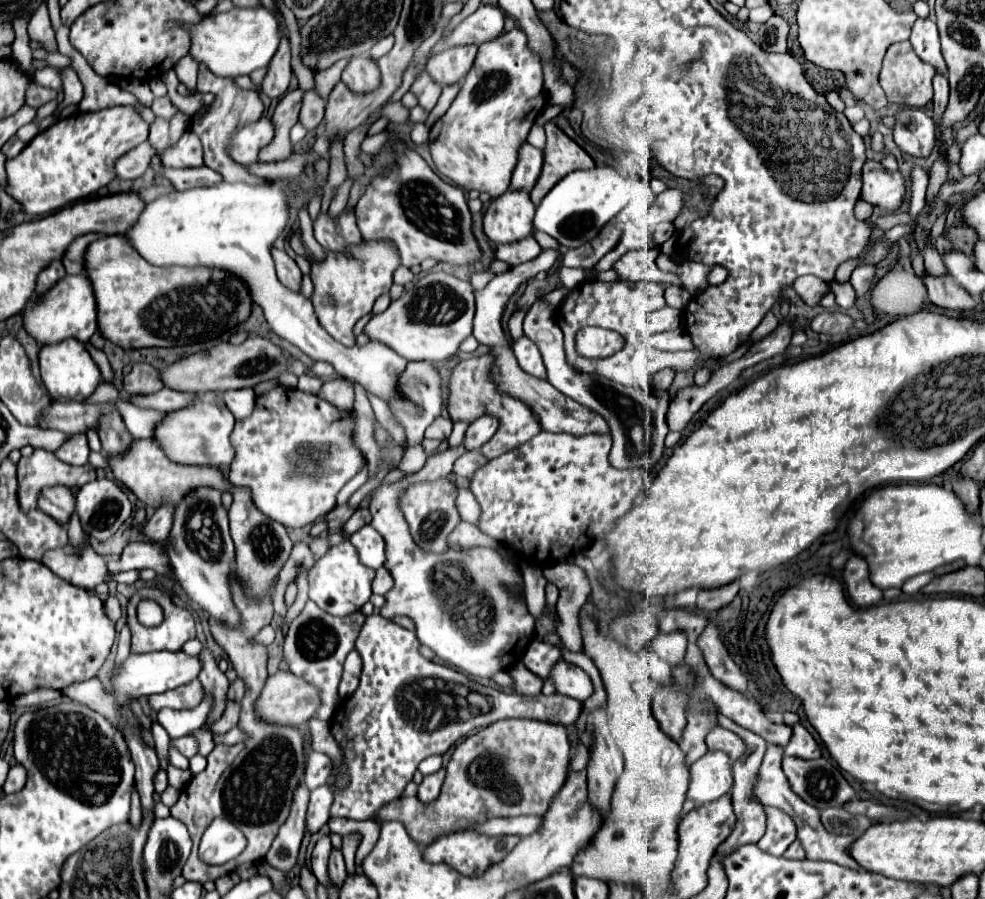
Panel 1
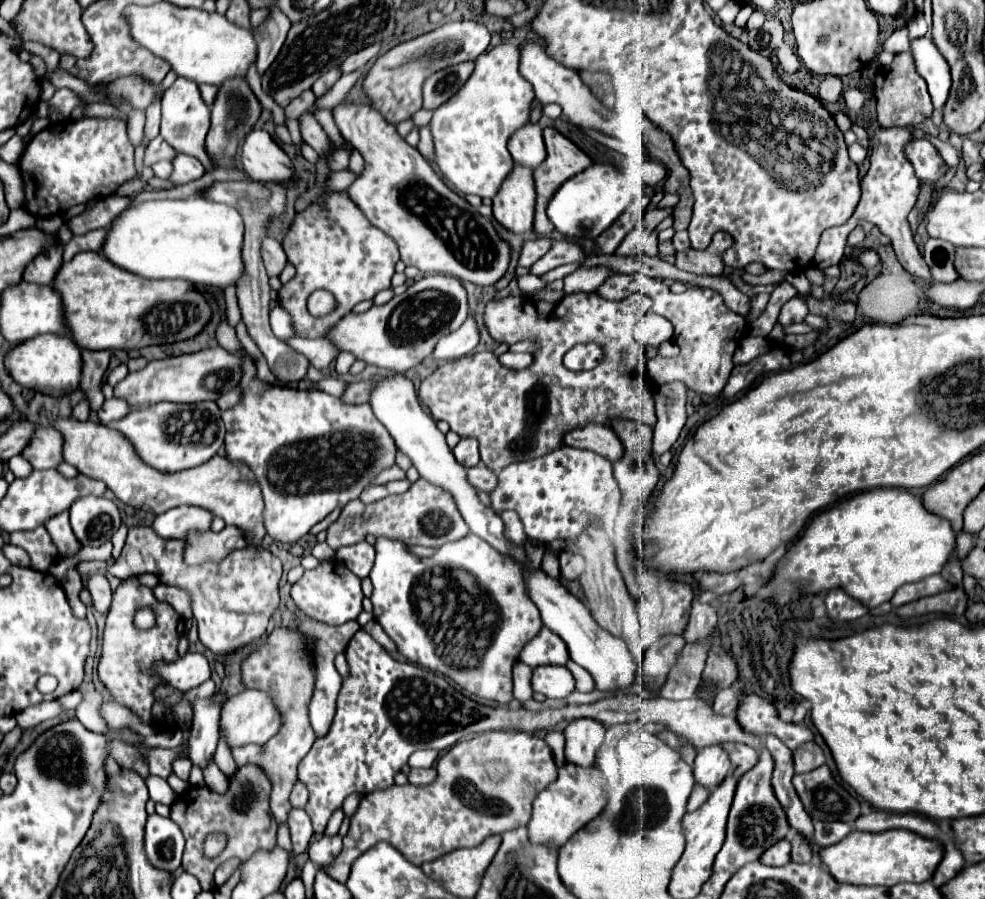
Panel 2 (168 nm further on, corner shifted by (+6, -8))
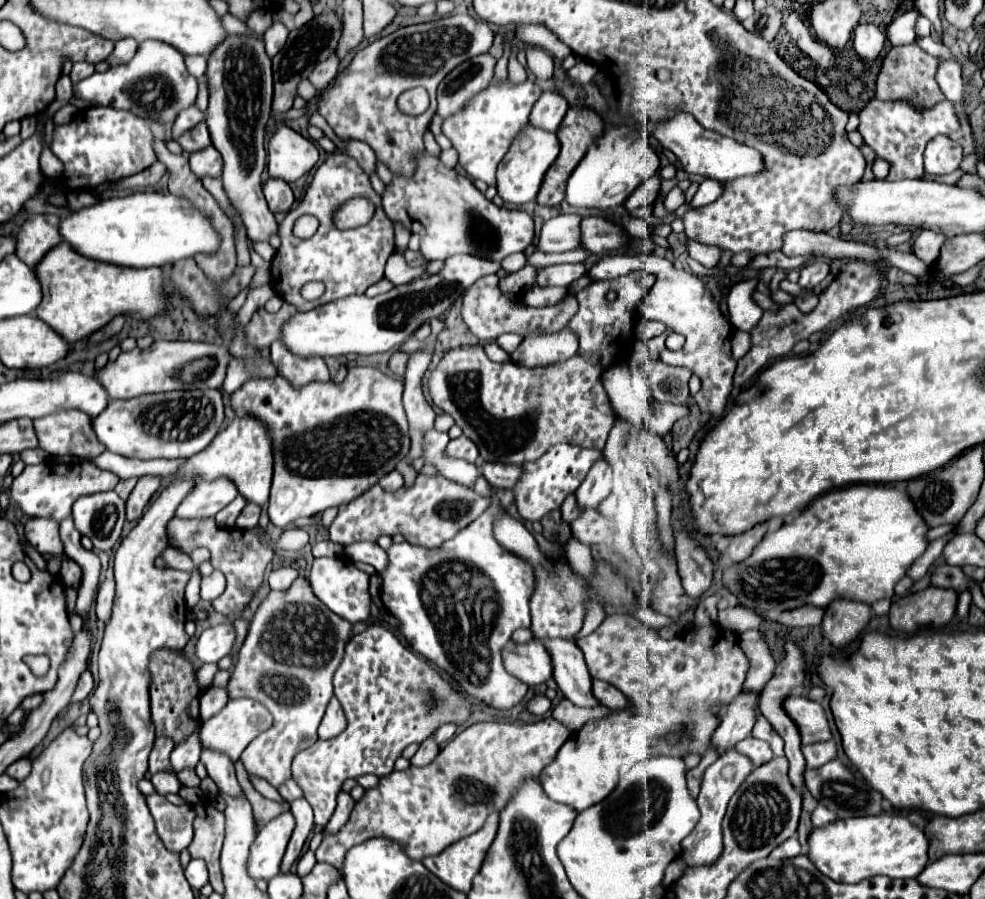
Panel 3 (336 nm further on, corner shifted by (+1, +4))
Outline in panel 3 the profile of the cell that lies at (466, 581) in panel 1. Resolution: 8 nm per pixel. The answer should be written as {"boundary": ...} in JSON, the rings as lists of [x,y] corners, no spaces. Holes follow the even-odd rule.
{"boundary":[[[498,500],[438,548],[394,542],[386,550],[388,566],[380,572],[380,598],[386,612],[398,620],[398,634],[406,638],[414,652],[450,672],[468,696],[506,710],[528,692],[522,680],[506,672],[502,650],[514,630],[530,628],[530,598],[536,580],[518,556],[510,556],[494,540],[490,524],[494,508],[500,508]]]}

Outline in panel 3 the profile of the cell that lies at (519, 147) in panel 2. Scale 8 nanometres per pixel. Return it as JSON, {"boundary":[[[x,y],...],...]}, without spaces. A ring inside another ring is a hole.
{"boundary":[[[544,92],[530,112],[530,124],[544,132],[556,132],[564,112],[568,110],[568,102],[556,92]]]}

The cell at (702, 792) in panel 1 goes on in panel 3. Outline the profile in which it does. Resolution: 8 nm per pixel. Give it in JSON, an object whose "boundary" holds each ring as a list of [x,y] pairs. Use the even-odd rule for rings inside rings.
{"boundary":[[[754,694],[736,696],[736,700],[728,706],[726,714],[722,716],[718,728],[714,730],[714,734],[710,738],[712,748],[726,752],[726,750],[734,748],[736,742],[750,736],[750,730],[756,720],[756,712],[754,712],[756,700],[758,700],[758,696],[754,696]]]}

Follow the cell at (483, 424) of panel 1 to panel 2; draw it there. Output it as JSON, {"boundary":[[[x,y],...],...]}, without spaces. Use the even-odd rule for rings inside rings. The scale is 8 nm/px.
{"boundary":[[[461,438],[461,442],[453,448],[453,454],[457,458],[457,462],[465,468],[471,468],[471,466],[477,466],[479,464],[479,446],[477,446],[477,440],[473,438]]]}

